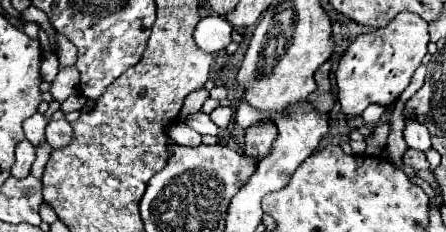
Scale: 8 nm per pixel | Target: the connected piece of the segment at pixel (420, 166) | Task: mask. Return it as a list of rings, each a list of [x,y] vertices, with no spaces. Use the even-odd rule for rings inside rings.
[[[409,148],[409,150],[405,152],[405,156],[403,156],[403,162],[405,162],[407,166],[415,168],[415,170],[429,170],[429,162],[427,162],[425,154],[419,152],[419,150],[411,150],[411,148]]]

